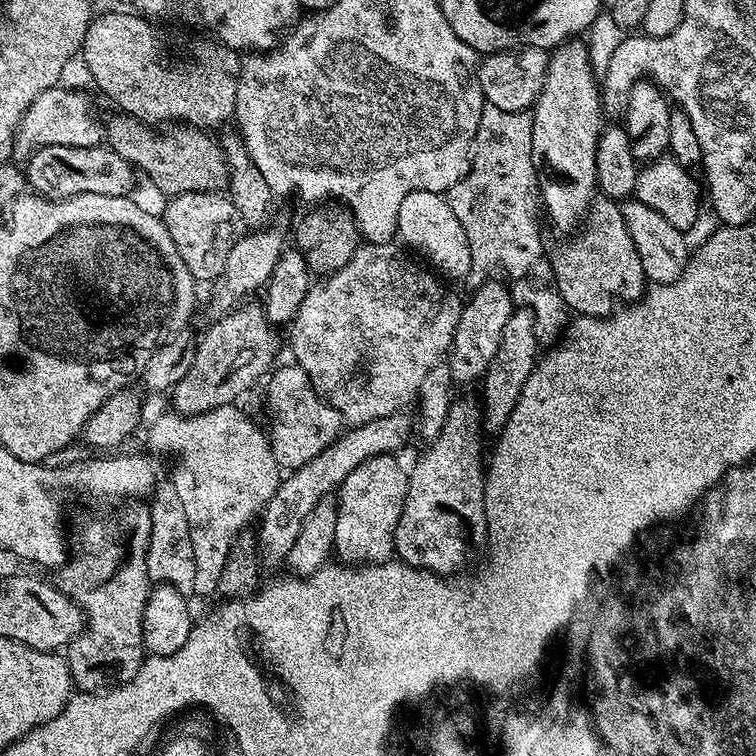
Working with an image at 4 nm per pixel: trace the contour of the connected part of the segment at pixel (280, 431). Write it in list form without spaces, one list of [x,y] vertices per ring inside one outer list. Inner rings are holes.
[[[281,363],[267,377],[266,385],[268,384],[268,412],[272,415],[272,428],[270,427],[272,452],[281,469],[291,470],[301,468],[306,462],[310,462],[310,458],[318,458],[318,454],[322,454],[322,450],[330,447],[336,437],[341,435],[346,422],[340,417],[338,410],[331,408],[316,393],[315,386],[300,369],[299,364],[287,363],[284,365]]]

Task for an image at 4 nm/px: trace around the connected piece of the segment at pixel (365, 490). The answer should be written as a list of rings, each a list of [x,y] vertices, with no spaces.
[[[395,455],[371,456],[350,473],[338,488],[334,552],[345,565],[375,564],[393,555],[396,527],[408,489],[408,472]]]

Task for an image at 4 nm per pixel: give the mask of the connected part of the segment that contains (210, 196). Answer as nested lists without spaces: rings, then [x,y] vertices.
[[[223,191],[187,192],[171,197],[167,203],[162,211],[164,225],[174,246],[178,246],[178,254],[182,254],[182,262],[186,262],[193,280],[211,282],[218,279],[234,242],[238,242],[246,232],[238,206],[234,206],[231,196]]]

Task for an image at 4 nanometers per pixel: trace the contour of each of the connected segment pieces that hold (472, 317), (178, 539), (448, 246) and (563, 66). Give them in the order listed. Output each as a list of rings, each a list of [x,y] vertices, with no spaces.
[[[489,278],[482,286],[474,289],[469,300],[467,297],[462,314],[458,318],[458,330],[454,330],[448,360],[452,370],[453,385],[472,384],[475,380],[476,383],[483,381],[495,352],[500,349],[502,330],[514,311],[512,292],[503,282],[505,283],[500,278]]]
[[[170,478],[157,481],[150,494],[152,516],[151,540],[147,548],[147,574],[153,583],[170,583],[185,596],[193,593],[195,563],[194,546],[191,545],[186,510],[179,501],[178,490]]]
[[[418,190],[406,194],[406,198],[402,198],[402,206],[398,206],[396,230],[399,239],[413,253],[421,252],[425,256],[423,259],[430,265],[433,273],[444,278],[449,276],[457,282],[463,281],[464,275],[470,270],[470,242],[462,222],[458,222],[458,214],[454,214],[441,193]]]
[[[573,38],[560,45],[548,57],[548,69],[542,90],[532,105],[532,161],[536,167],[538,196],[542,208],[548,211],[552,224],[561,228],[564,234],[579,229],[583,219],[592,206],[592,198],[597,195],[596,151],[598,138],[602,131],[602,88],[592,72],[588,45],[583,39]]]

